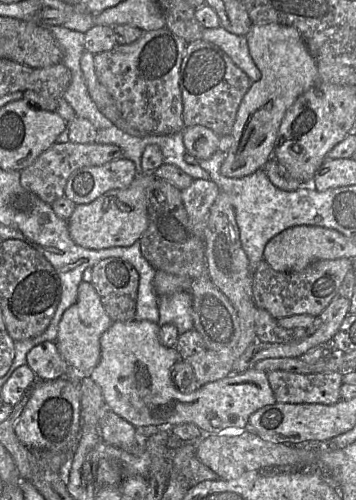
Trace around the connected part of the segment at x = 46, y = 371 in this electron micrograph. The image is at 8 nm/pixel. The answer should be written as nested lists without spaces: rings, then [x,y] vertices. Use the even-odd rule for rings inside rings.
[[[45,341],[34,346],[26,356],[27,365],[34,371],[37,380],[53,380],[66,376],[70,366],[60,354],[57,344],[52,341]]]

